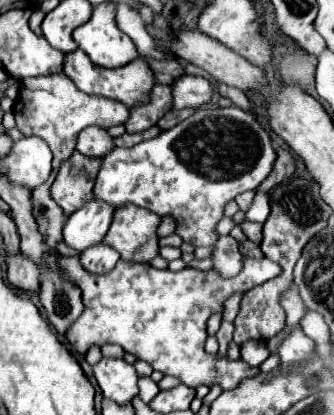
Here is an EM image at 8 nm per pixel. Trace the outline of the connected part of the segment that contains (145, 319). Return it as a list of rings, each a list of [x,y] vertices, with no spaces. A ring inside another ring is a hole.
[[[62,257],[64,271],[82,289],[84,313],[66,331],[66,339],[80,351],[86,353],[90,345],[116,343],[124,351],[162,371],[180,379],[188,387],[220,383],[222,389],[236,389],[244,379],[256,377],[258,367],[248,367],[242,359],[230,361],[218,359],[218,355],[206,355],[206,321],[212,313],[224,311],[224,301],[236,293],[244,293],[276,275],[280,265],[266,257],[242,257],[242,269],[236,277],[222,277],[216,269],[200,271],[184,267],[182,271],[154,269],[148,263],[118,261],[116,267],[104,275],[86,271],[76,257]]]

